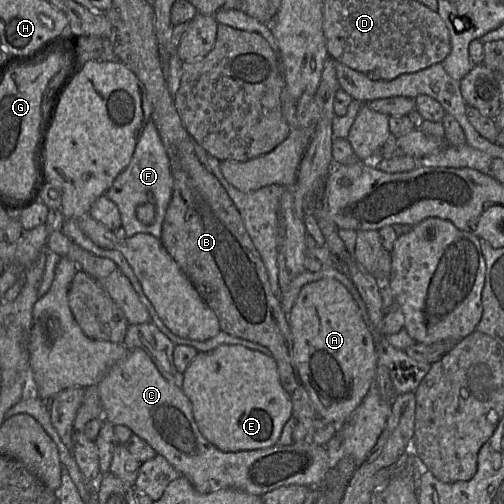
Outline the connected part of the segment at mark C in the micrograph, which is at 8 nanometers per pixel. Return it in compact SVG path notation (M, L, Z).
M135 348L133 350L128 350L127 355L116 362L105 374L105 376L97 384L99 395L103 408L103 418L110 421L114 425L125 425L129 427L134 434L137 434L139 437L144 439L158 454L164 456L181 474L185 476L192 483L194 488L202 494L211 493L222 488L234 488L249 494L262 497L268 492L271 492L280 487L290 486L290 485L299 485L306 487L319 487L321 481L326 477L327 474L327 449L326 446L317 445L317 444L305 444L292 442L288 445L276 444L271 447L262 448L262 449L253 449L253 450L241 450L236 452L224 452L218 449L215 445L209 442L199 431L197 424L194 420L192 413L192 405L188 397L184 394L182 388L174 385L165 379L162 374L157 369L154 362L151 360L149 355L140 348Z

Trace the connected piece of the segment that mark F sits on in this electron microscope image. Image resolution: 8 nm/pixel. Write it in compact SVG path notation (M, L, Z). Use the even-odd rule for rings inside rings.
M149 120L141 132L130 163L115 178L112 186L105 192L105 195L119 209L122 227L127 238L138 233L144 233L160 240L162 224L167 207L171 201L172 191L173 177L169 158L156 125L153 121ZM147 203L151 204L155 209L155 218L151 224L143 224L136 217L137 207Z

